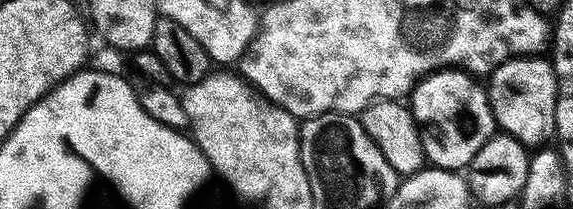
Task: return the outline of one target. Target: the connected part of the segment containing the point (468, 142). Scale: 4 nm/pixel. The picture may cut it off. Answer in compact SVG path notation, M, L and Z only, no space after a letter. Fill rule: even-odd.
M455 67L422 77L408 96L408 107L422 135L427 161L435 168L465 169L476 158L480 146L495 135L496 125L486 97L486 88L471 73Z

